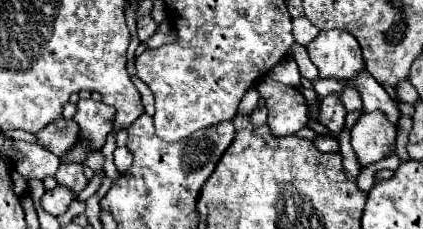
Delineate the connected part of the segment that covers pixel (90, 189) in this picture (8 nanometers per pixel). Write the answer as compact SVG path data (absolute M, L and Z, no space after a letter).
M103 170L100 173L95 173L91 181L85 187L85 189L80 192L77 200L85 202L92 195L94 195L97 192L97 190L100 188L104 177L105 177L105 173Z

